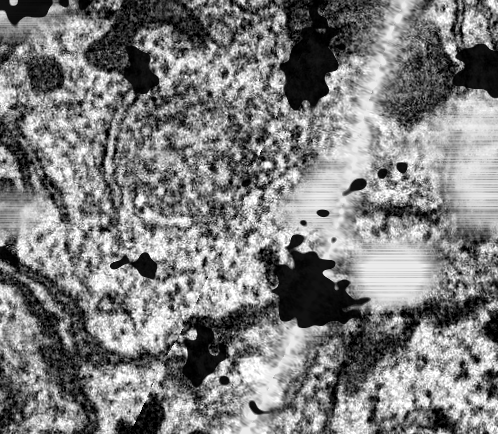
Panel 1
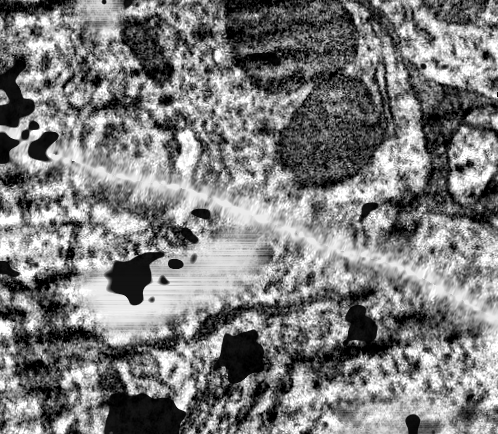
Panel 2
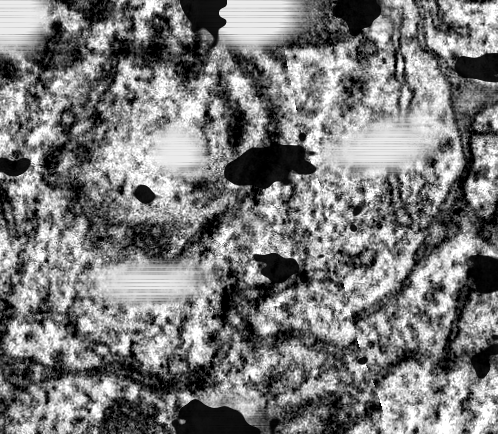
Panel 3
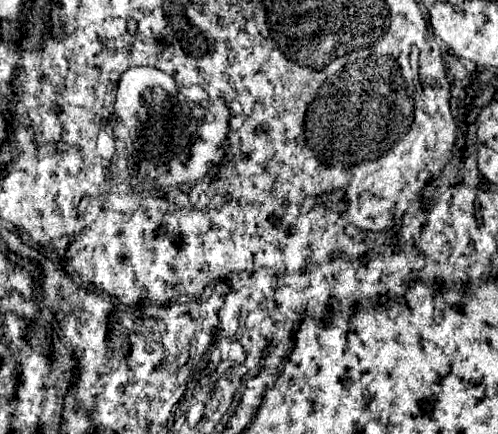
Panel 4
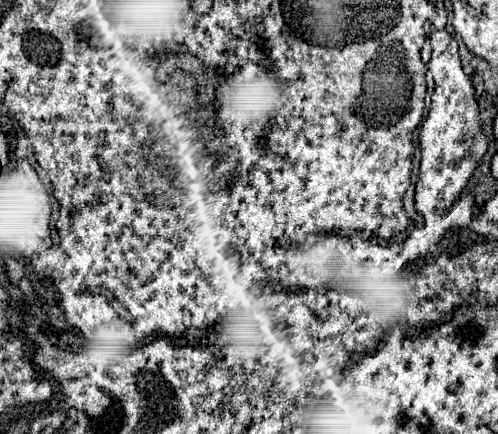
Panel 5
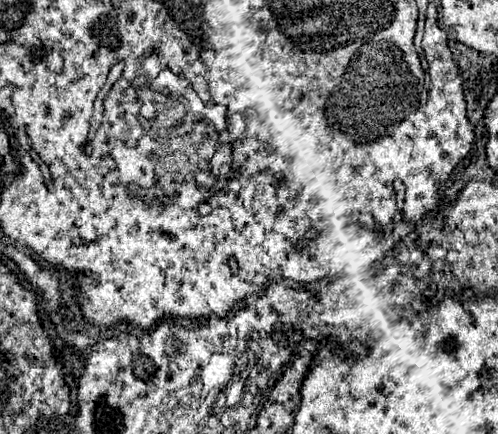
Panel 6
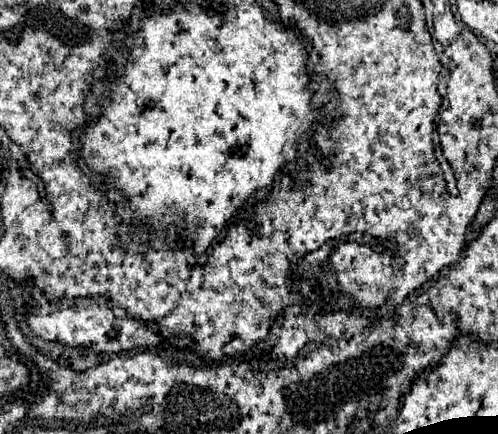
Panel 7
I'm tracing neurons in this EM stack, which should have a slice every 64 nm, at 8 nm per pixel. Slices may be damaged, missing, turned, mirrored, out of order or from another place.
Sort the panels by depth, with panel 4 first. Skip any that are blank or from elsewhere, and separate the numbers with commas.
4, 2, 6, 1, 5, 3, 7

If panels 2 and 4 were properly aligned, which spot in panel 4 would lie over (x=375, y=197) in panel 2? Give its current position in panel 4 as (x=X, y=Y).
(x=403, y=173)

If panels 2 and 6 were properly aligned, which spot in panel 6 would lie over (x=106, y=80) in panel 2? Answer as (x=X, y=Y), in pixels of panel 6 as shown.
(x=153, y=59)

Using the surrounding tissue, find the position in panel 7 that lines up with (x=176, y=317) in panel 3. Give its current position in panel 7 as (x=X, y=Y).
(x=227, y=287)

